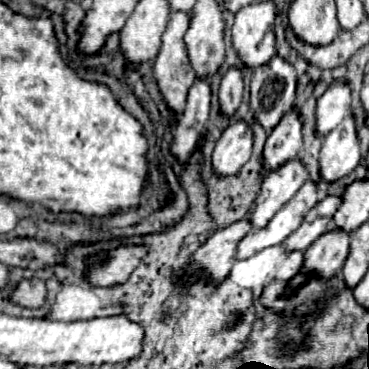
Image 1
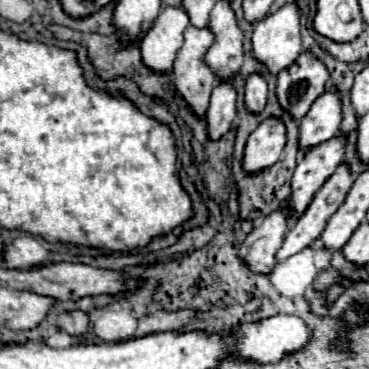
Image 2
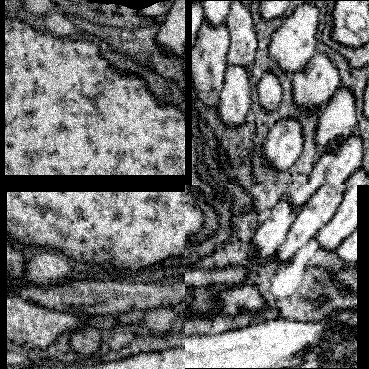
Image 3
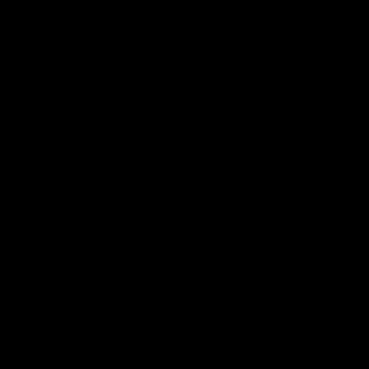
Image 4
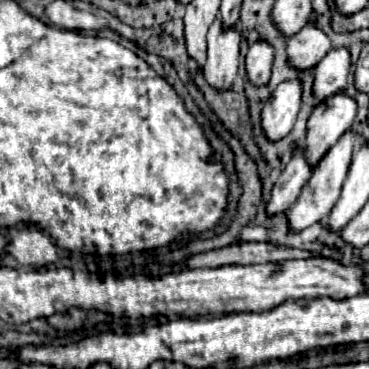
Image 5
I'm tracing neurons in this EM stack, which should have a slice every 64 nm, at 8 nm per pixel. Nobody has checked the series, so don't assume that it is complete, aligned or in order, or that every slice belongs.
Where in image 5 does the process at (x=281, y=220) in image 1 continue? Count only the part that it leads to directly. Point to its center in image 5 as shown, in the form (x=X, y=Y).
(x=316, y=201)

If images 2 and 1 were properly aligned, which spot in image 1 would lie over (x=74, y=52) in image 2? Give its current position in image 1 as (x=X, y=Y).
(x=62, y=20)

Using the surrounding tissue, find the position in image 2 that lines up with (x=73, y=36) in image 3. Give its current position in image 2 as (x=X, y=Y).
(x=60, y=42)

